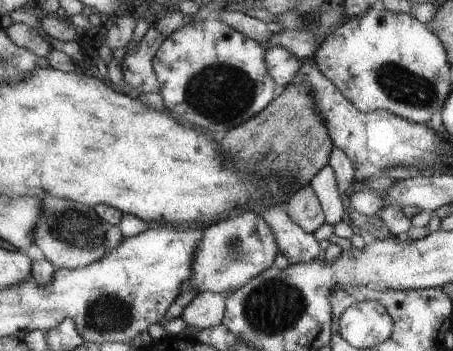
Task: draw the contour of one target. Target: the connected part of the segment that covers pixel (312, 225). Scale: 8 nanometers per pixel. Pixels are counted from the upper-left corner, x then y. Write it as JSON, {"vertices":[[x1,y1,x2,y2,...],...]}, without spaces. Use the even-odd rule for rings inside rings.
{"vertices":[[310,185,296,190,282,205,289,218,307,234,313,234,317,228,325,225,325,215]]}

